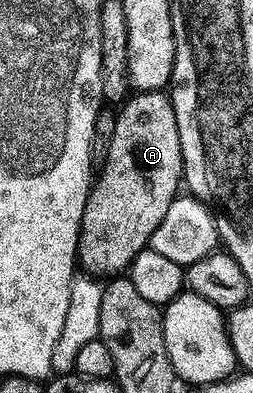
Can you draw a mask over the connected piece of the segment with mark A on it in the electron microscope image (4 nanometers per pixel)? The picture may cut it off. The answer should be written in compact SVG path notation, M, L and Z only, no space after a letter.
M137 92L130 95L118 112L121 113L117 116L117 125L109 140L109 157L105 160L105 169L102 172L100 169L96 177L81 223L79 264L93 278L117 278L130 271L139 254L150 247L152 236L159 230L167 212L179 197L185 179L183 146L172 99L165 92Z

